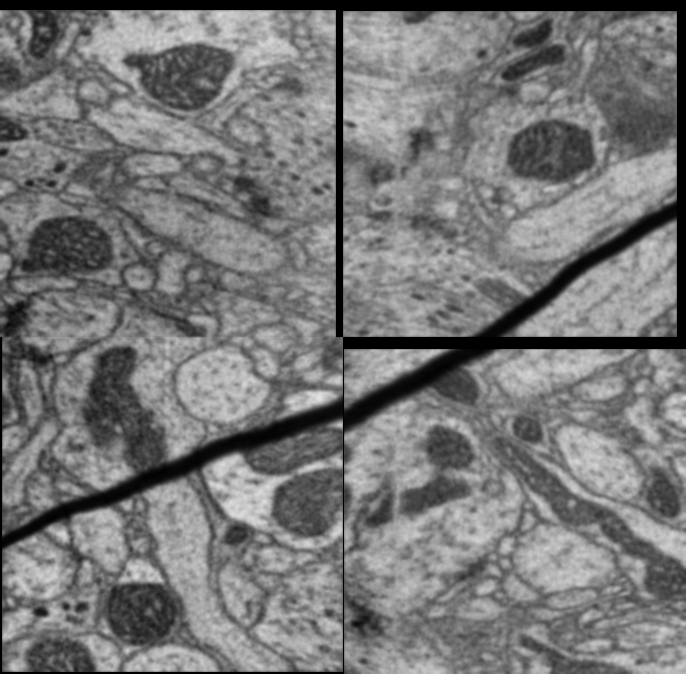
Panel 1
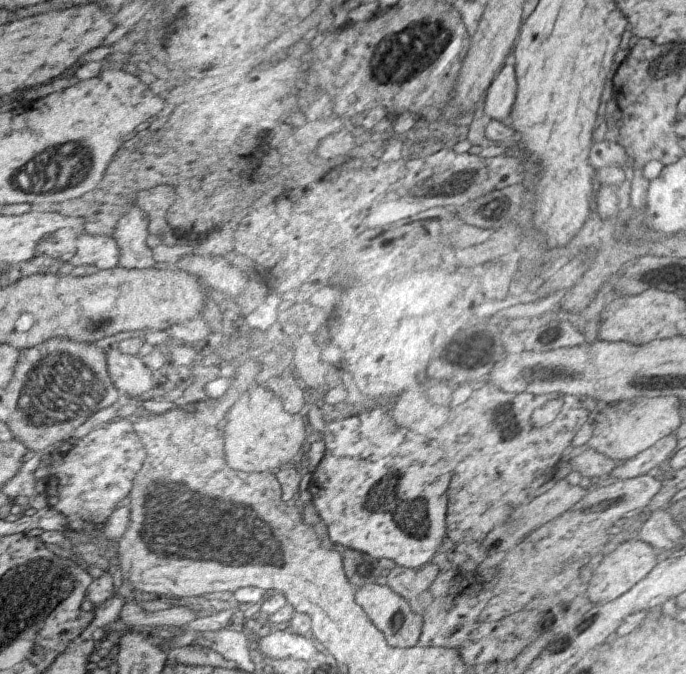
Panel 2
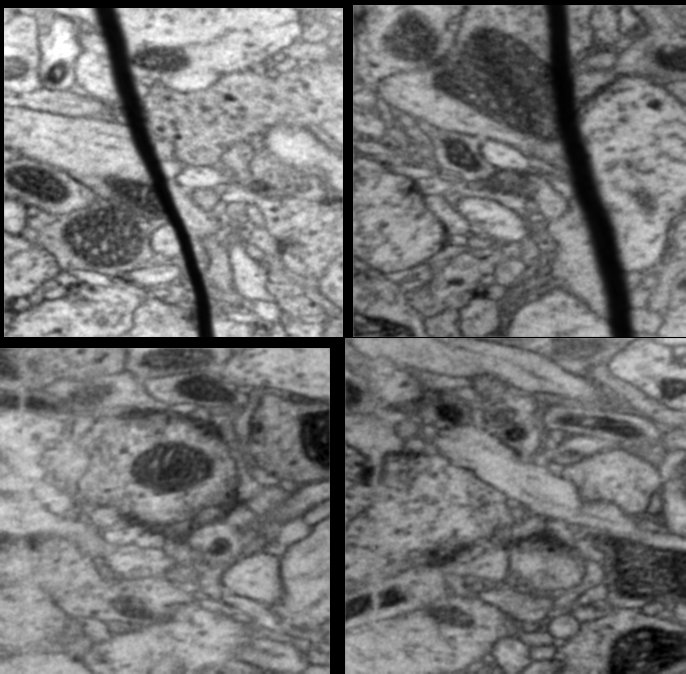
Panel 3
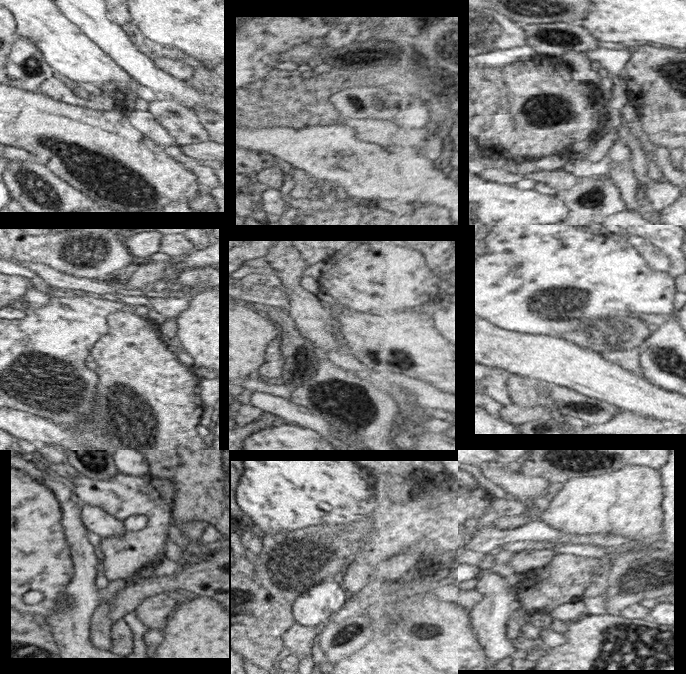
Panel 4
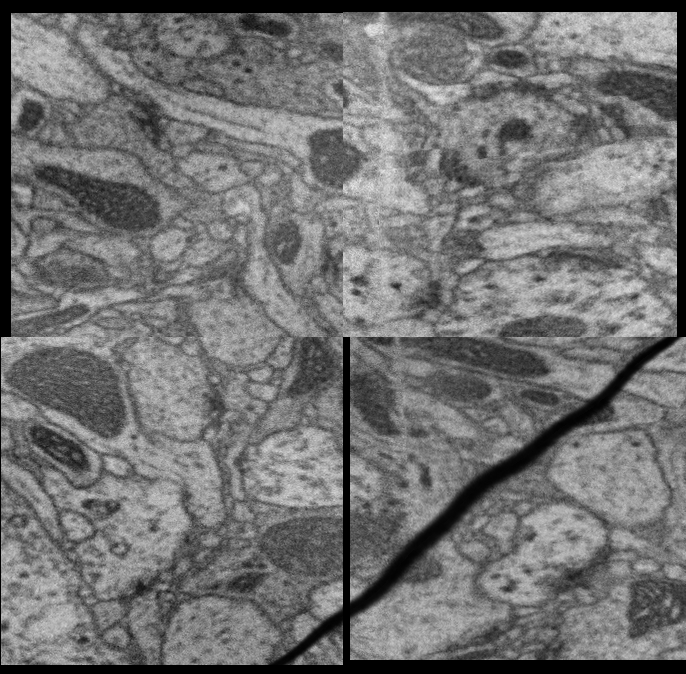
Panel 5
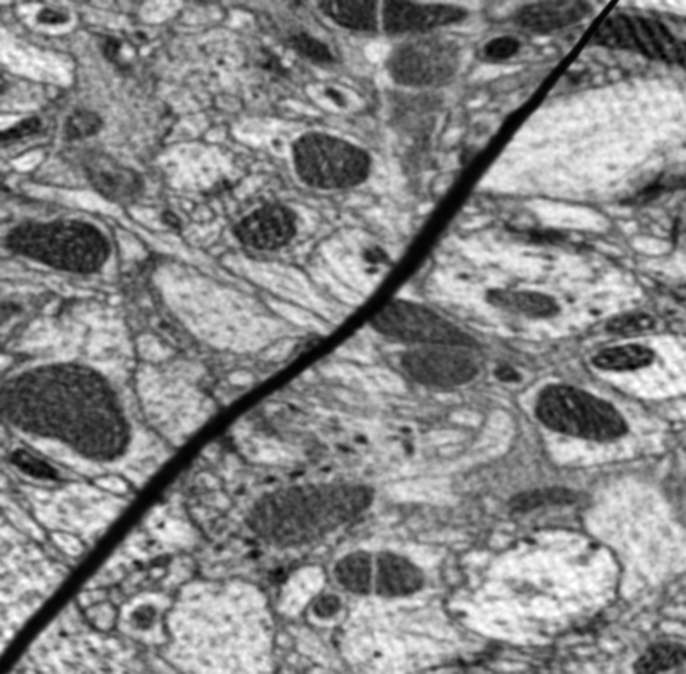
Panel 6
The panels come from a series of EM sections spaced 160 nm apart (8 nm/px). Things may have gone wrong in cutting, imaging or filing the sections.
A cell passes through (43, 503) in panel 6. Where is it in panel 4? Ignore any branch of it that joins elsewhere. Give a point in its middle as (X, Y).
(120, 496)

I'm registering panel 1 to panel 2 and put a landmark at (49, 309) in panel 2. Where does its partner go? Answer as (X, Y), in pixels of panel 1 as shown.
(109, 189)

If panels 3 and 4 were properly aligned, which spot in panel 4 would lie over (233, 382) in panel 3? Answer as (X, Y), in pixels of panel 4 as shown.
(612, 36)

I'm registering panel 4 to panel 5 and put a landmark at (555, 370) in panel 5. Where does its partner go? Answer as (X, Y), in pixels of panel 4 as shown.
(564, 367)

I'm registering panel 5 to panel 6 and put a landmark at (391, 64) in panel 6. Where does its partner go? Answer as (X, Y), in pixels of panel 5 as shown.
(394, 55)

